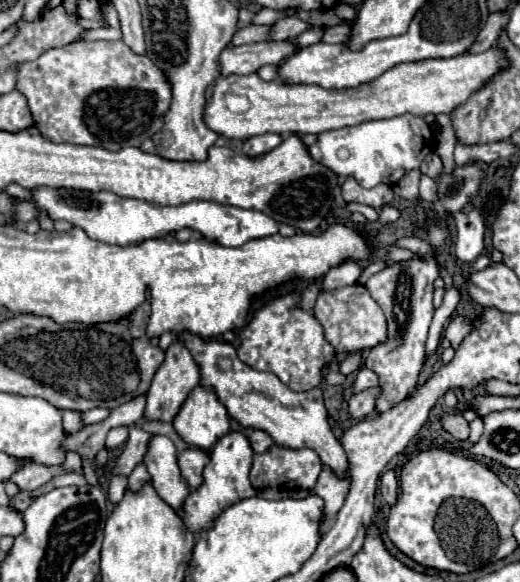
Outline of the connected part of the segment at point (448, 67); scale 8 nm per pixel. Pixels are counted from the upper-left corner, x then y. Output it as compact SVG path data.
M496 48L476 56L460 54L444 60L420 60L412 64L398 64L386 70L372 82L356 88L322 88L316 84L286 84L282 80L266 82L258 74L226 76L214 84L212 98L204 106L204 122L210 130L232 140L246 140L250 136L278 132L278 134L320 134L326 130L356 126L368 120L394 118L402 114L426 116L452 112L464 104L492 72L500 68Z

